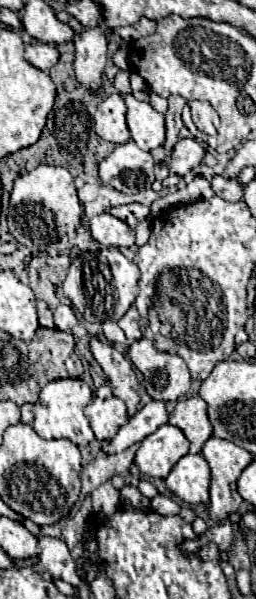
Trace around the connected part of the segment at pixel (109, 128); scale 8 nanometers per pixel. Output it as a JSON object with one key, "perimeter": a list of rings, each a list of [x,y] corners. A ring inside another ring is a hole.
{"perimeter":[[[121,94],[105,96],[95,112],[95,132],[99,138],[109,140],[113,144],[123,144],[129,140],[129,128],[125,120],[125,100]]]}

